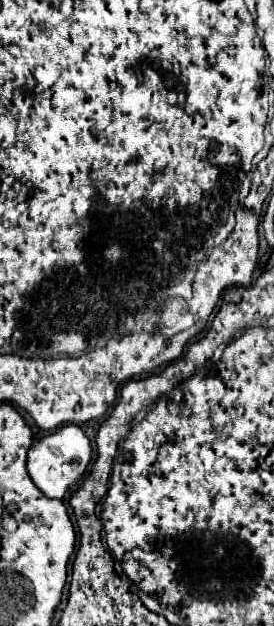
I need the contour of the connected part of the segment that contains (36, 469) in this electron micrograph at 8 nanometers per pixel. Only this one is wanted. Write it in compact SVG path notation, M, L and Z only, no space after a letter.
M65 424L59 430L51 432L49 436L33 442L27 452L27 470L33 482L47 494L49 498L63 498L83 476L87 464L91 460L91 444L85 432L77 424Z

